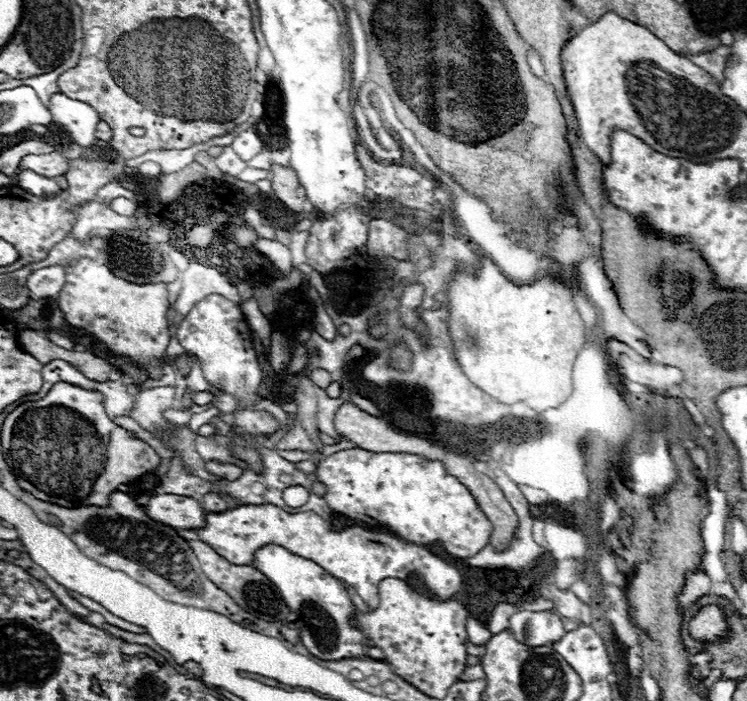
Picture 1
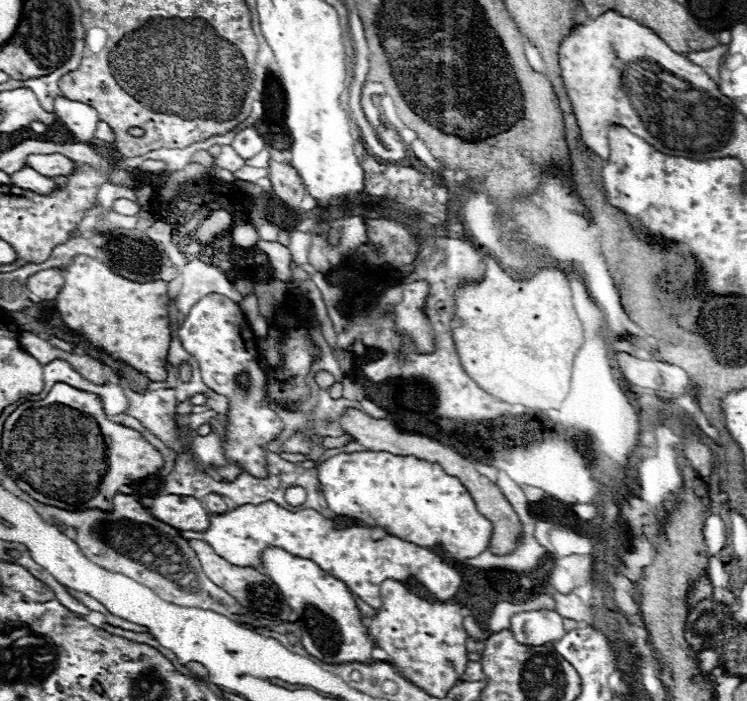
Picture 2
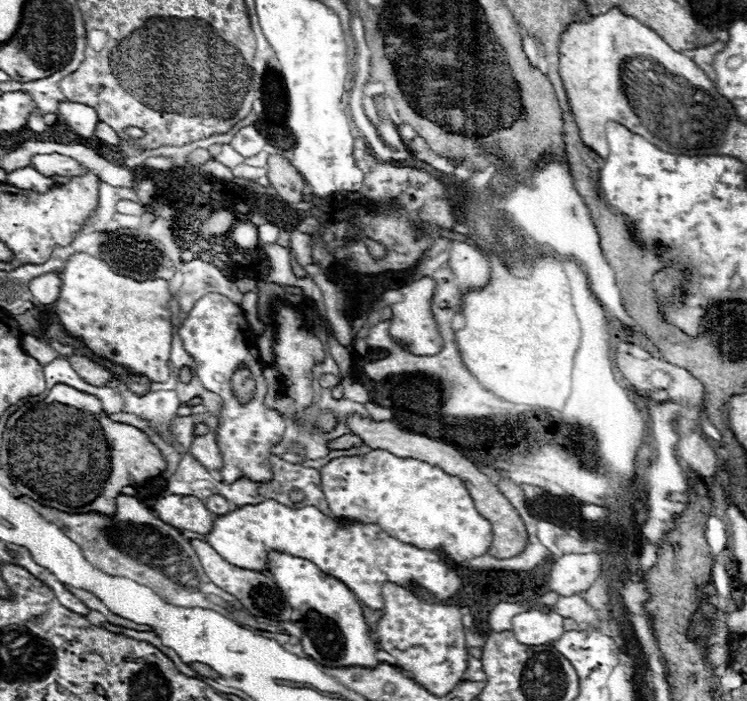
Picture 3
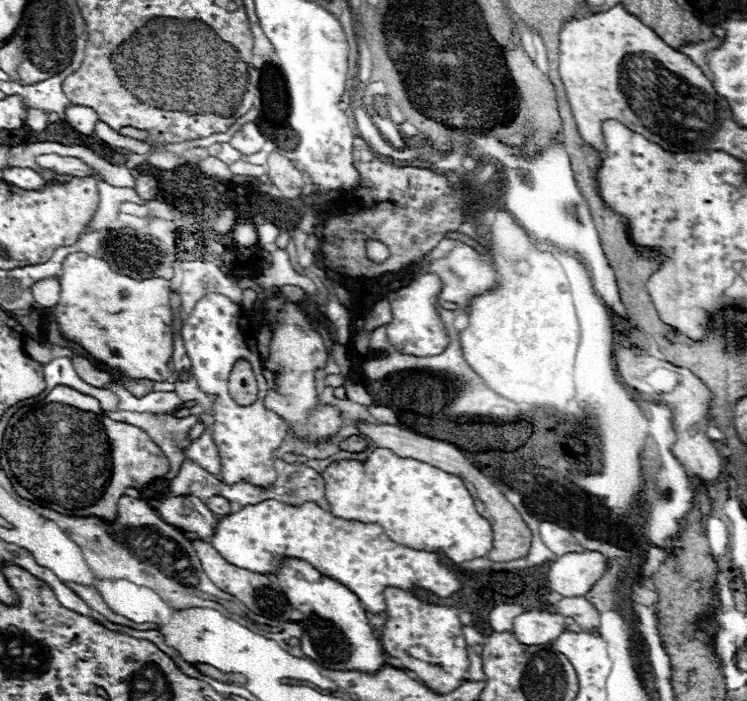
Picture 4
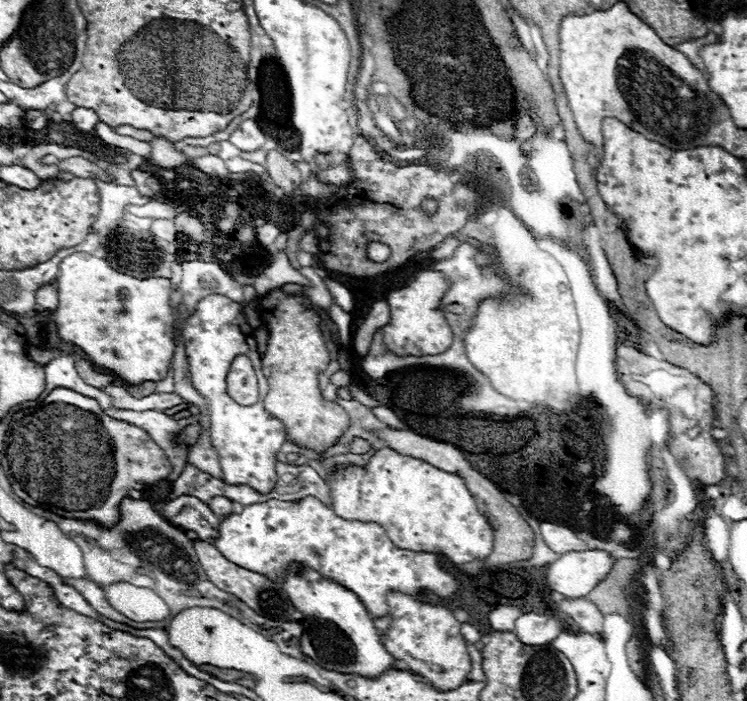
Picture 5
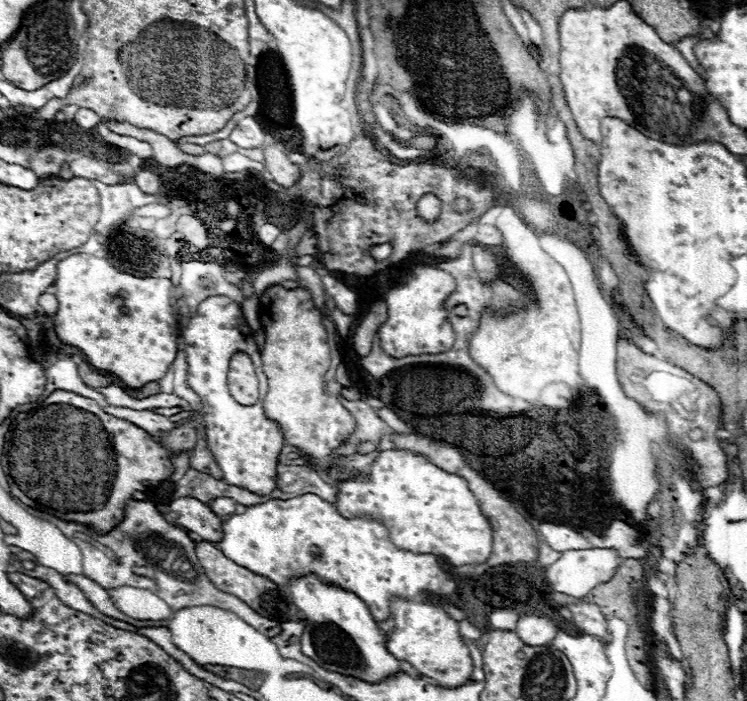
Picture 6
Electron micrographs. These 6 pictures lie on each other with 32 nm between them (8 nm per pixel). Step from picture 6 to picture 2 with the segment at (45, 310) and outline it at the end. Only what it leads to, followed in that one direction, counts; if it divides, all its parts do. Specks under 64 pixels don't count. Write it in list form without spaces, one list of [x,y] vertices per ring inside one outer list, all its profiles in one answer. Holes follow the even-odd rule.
[[[62,268],[40,270],[28,278],[28,288],[36,300],[56,300],[62,284],[64,284],[64,270]]]

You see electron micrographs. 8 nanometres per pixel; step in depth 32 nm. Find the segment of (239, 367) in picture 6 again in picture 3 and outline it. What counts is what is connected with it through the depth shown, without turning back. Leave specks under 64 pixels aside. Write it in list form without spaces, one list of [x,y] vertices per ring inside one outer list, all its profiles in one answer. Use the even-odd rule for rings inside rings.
[[[246,368],[238,370],[238,372],[232,376],[232,388],[234,388],[234,392],[236,392],[242,400],[250,400],[252,390],[254,390],[252,374],[250,374]]]

